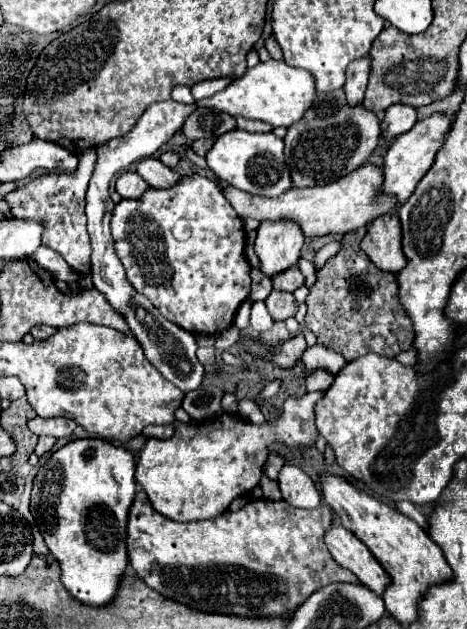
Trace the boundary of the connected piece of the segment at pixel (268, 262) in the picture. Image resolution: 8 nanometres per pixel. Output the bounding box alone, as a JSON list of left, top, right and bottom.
[255,221,305,277]

